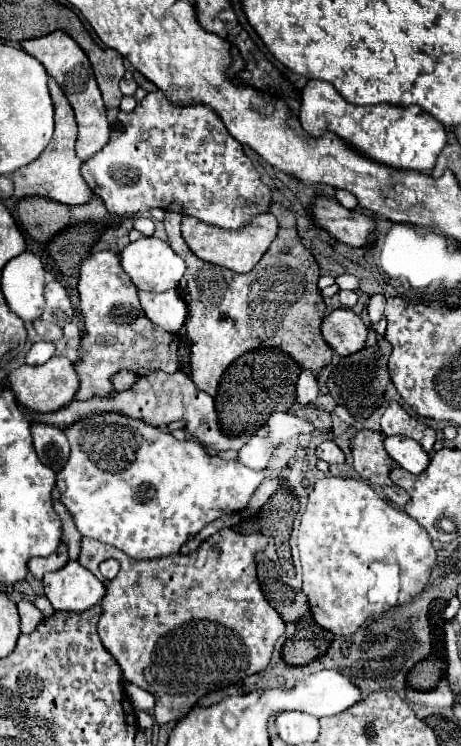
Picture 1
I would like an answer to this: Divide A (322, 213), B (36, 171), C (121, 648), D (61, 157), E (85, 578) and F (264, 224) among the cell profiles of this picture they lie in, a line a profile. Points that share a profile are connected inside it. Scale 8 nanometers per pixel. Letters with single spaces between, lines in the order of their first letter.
A
B D
C
E
F

